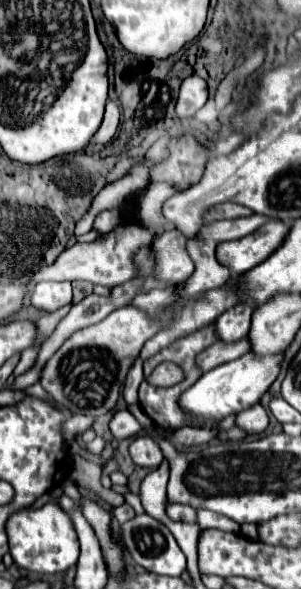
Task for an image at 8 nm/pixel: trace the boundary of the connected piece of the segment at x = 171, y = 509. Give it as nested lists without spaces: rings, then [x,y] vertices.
[[[170,503],[166,507],[166,513],[172,521],[182,521],[182,523],[196,523],[196,511],[190,505],[178,505]]]

